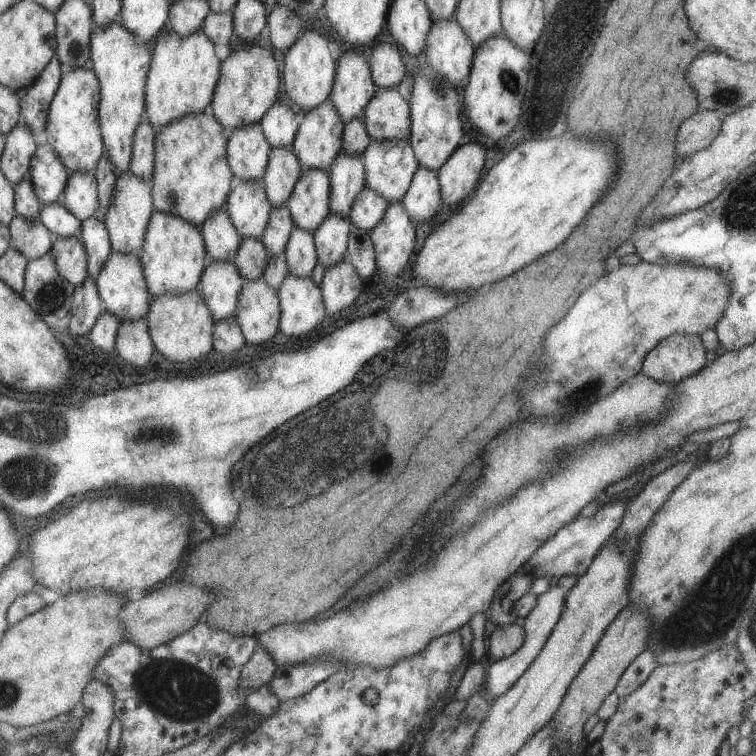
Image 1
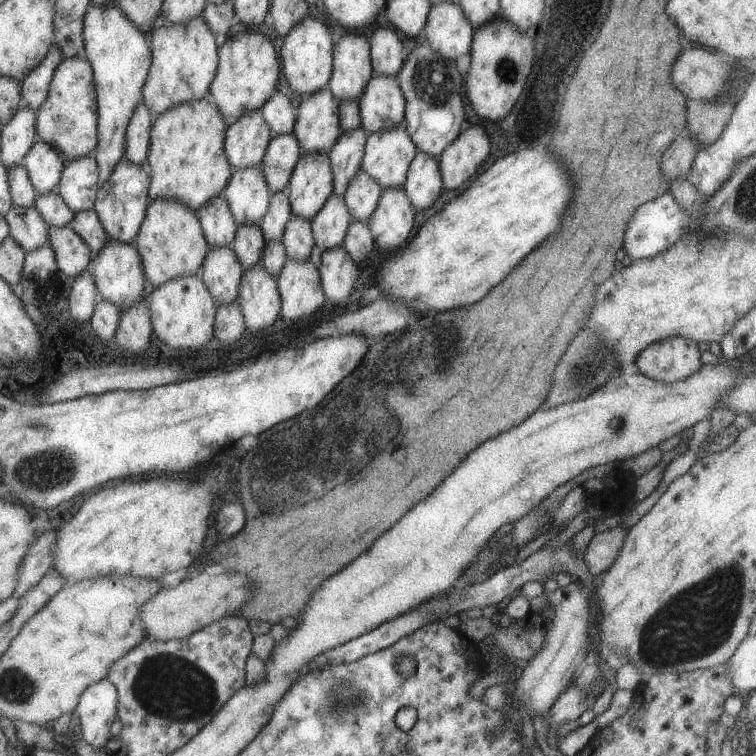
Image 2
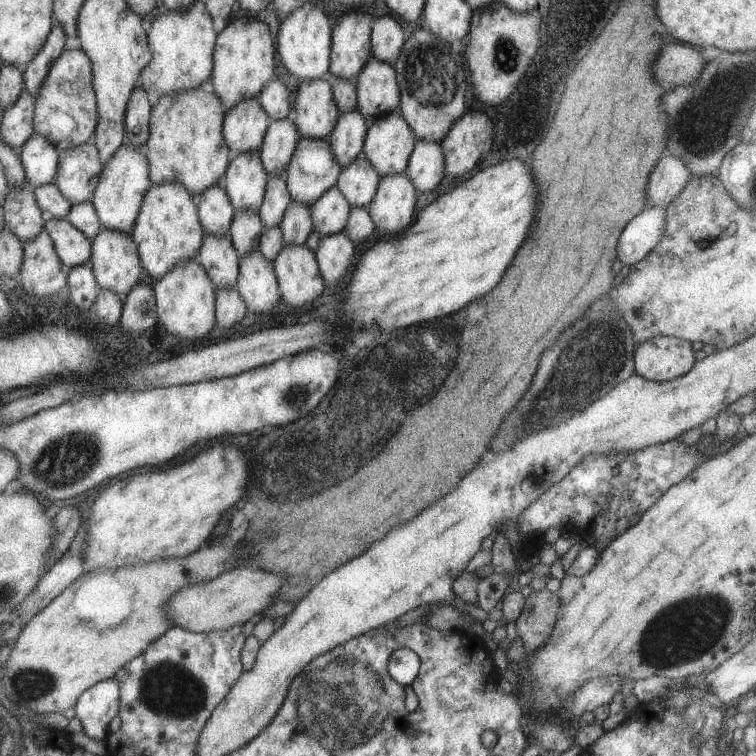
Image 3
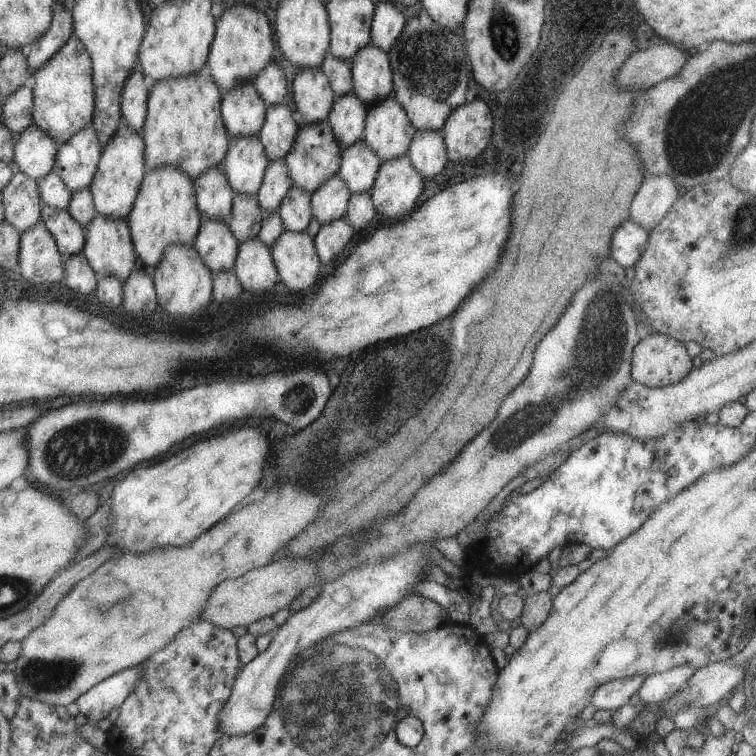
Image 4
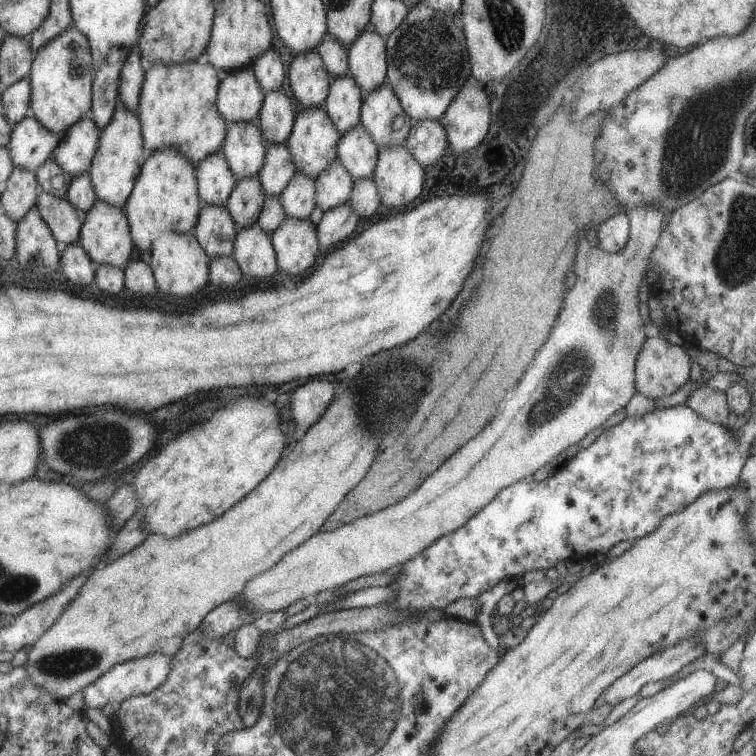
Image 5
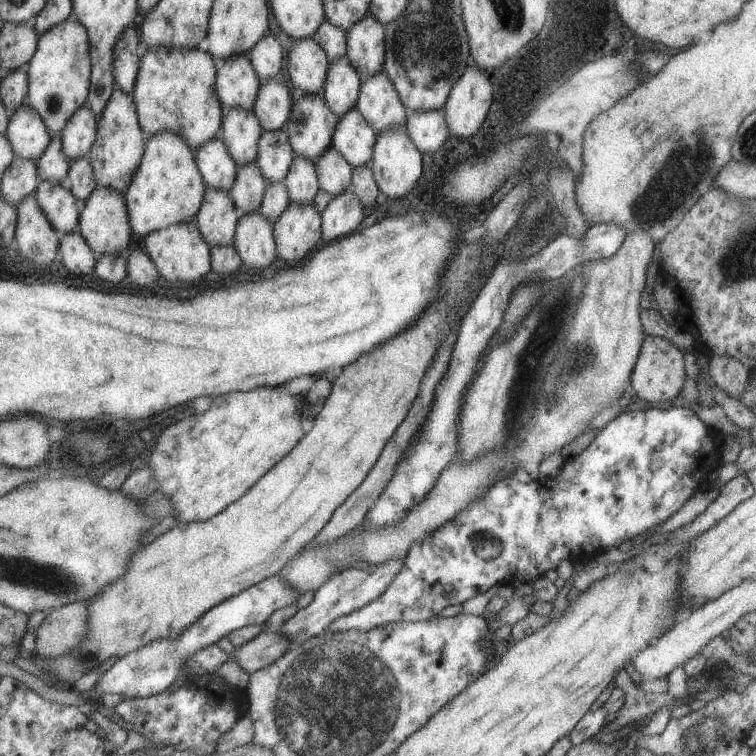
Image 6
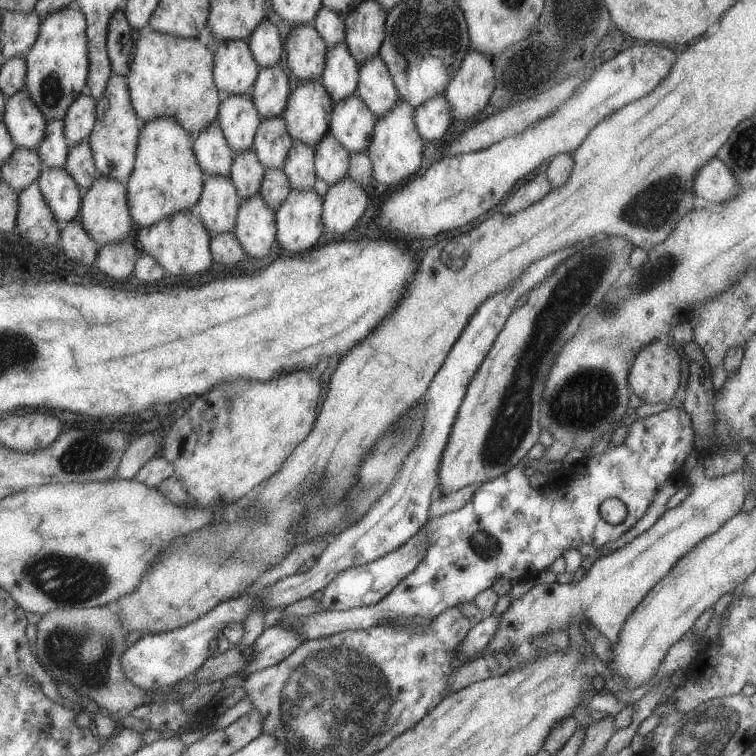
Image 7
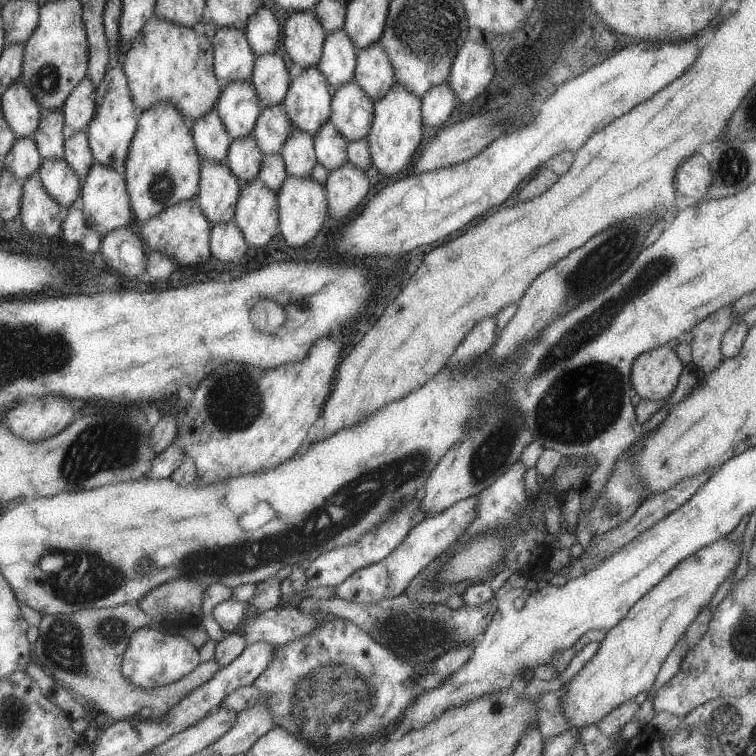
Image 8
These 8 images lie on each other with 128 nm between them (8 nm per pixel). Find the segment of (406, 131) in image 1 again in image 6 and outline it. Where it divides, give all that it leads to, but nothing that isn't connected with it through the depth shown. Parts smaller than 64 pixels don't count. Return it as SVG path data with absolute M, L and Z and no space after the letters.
M371 14L349 26L346 35L346 58L361 81L381 72L385 54L384 26Z

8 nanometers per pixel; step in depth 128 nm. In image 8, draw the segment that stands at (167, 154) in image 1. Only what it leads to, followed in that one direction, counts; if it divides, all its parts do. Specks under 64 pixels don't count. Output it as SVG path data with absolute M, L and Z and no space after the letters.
M155 14L147 19L143 28L139 30L139 34L129 42L129 50L127 50L121 66L133 104L139 112L156 102L169 101L190 123L214 107L217 97L223 89L222 83L213 70L211 43L205 35L197 35L192 28L165 21L156 17Z

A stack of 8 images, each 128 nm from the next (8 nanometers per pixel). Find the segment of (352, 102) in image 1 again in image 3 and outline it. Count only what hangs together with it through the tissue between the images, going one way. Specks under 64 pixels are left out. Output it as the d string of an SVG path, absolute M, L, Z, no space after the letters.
M351 9L341 14L331 28L328 70L336 77L355 81L370 51L371 16L363 10Z

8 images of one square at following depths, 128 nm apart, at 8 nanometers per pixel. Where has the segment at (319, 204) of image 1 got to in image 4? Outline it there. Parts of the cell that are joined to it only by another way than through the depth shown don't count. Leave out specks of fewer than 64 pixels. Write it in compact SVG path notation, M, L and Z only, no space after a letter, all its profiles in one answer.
M327 119L318 123L301 124L295 135L293 146L291 146L289 152L283 158L288 166L288 173L292 184L311 194L327 178L338 172L340 149L341 146L333 136L332 128Z

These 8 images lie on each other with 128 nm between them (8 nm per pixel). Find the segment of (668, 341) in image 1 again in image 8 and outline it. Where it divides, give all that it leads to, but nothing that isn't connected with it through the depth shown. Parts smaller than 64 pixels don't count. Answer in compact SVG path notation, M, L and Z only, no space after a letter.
M672 344L638 354L630 368L632 389L640 398L668 400L683 370Z

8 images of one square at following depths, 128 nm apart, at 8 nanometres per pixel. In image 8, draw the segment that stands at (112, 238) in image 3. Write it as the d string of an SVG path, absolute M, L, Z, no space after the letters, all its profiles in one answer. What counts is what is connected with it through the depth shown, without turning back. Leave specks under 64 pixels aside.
M97 161L88 168L85 178L81 180L78 205L86 223L101 237L110 230L127 226L129 220L133 219L124 176Z

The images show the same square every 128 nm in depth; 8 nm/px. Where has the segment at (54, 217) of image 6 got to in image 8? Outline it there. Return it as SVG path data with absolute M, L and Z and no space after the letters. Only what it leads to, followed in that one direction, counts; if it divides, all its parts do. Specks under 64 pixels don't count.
M42 159L36 175L59 206L67 208L78 203L81 180L65 159Z

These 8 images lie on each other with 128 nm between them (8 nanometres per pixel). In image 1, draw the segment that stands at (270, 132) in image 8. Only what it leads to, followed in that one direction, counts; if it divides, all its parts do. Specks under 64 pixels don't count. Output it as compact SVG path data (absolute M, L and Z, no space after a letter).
M285 204L272 207L267 224L259 238L271 255L278 255L284 251L289 233L294 225Z

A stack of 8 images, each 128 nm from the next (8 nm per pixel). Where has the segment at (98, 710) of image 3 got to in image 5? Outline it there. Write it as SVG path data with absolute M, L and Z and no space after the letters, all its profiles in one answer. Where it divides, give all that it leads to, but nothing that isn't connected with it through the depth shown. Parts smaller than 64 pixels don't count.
M149 653L112 666L106 673L103 673L83 689L83 708L100 709L104 704L113 700L121 702L129 697L149 694L165 682L170 671L170 660L171 657L169 655Z

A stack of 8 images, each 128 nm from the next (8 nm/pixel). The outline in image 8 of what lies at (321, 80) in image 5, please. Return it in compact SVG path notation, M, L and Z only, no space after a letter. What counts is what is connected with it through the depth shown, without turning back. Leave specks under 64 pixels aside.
M291 11L283 24L283 46L287 56L302 69L315 67L326 37L312 11Z

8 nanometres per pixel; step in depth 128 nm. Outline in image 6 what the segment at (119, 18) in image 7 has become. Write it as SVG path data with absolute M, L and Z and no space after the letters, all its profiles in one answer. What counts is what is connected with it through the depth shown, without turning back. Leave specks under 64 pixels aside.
M131 24L119 34L112 50L114 82L129 95L138 71L138 60L140 59L137 54L138 44L139 38Z

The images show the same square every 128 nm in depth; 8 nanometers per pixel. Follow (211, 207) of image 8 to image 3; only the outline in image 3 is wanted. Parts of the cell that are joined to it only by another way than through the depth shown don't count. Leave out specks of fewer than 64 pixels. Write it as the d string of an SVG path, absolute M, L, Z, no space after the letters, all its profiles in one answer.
M204 233L199 250L192 258L207 273L217 289L233 287L238 273L238 254L227 235Z

